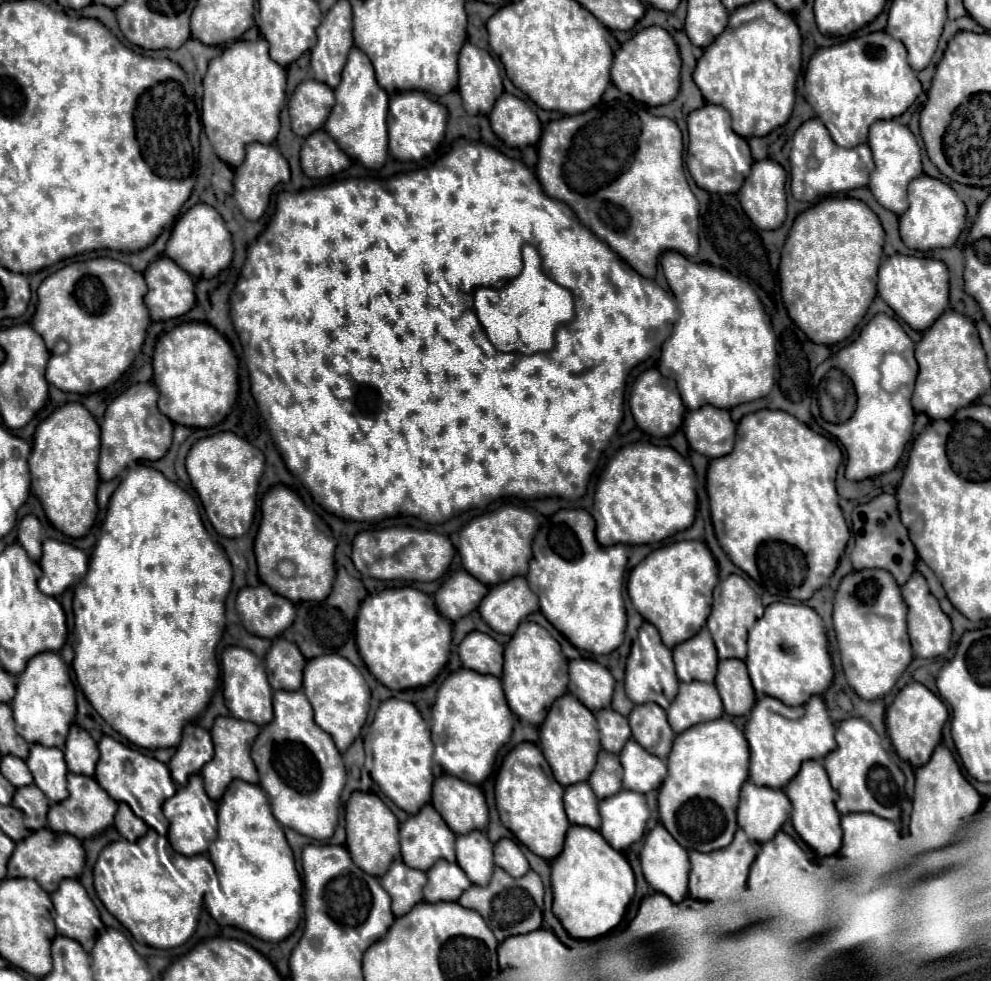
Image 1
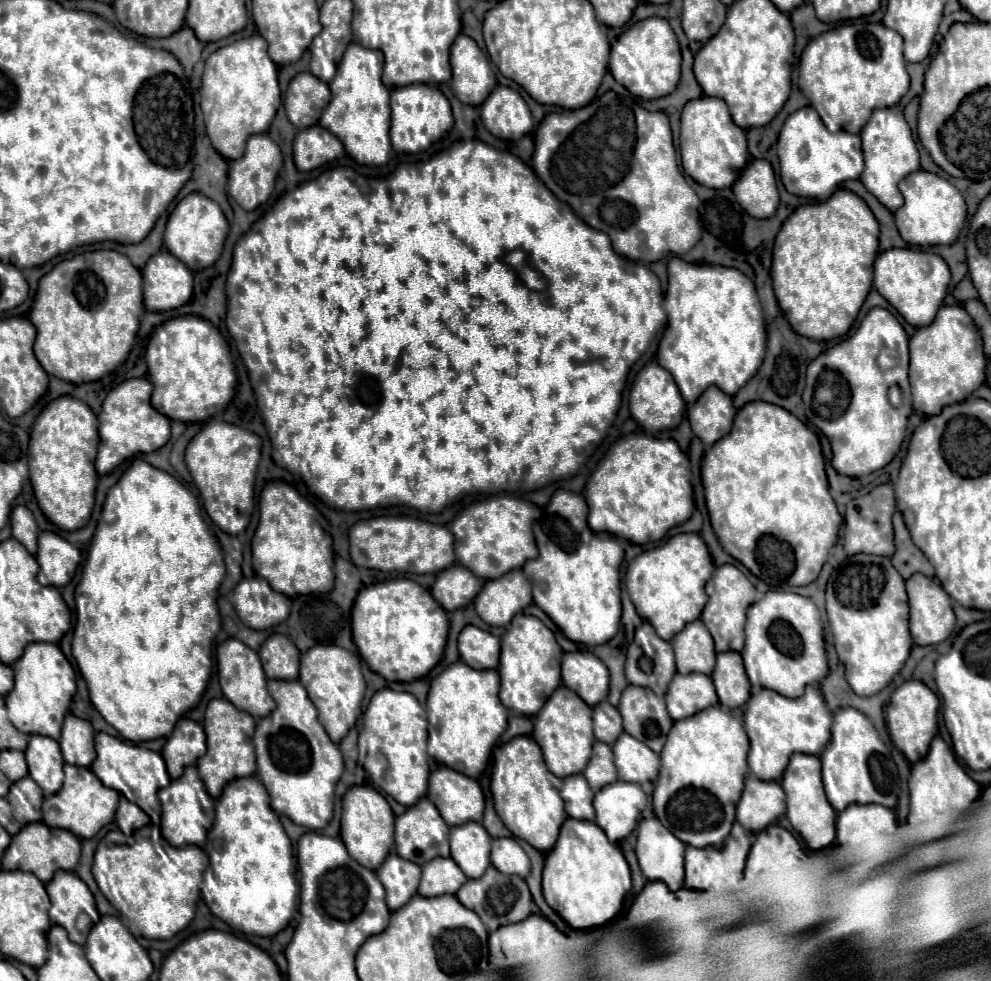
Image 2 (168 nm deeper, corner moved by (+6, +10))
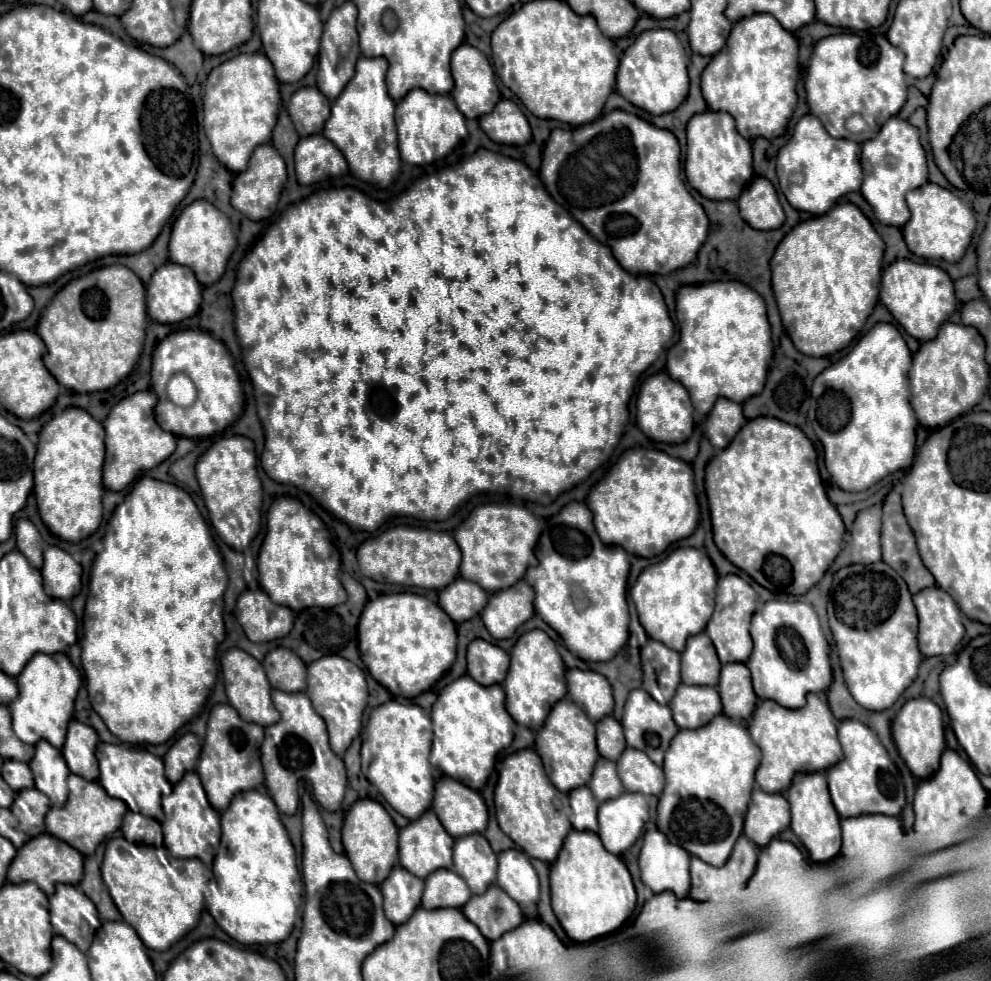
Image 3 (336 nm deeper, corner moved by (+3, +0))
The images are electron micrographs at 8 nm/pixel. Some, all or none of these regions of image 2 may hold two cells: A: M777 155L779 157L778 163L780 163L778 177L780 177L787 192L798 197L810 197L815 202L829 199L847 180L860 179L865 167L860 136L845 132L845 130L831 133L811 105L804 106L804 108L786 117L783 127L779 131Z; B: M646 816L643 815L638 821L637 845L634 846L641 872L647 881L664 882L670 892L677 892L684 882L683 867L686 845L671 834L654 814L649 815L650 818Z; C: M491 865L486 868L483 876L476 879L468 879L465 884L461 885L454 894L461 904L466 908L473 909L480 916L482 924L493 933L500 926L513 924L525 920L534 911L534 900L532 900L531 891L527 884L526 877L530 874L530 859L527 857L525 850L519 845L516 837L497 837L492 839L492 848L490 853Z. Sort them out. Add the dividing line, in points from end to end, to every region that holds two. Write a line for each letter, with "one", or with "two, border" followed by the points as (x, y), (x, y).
A: one
B: one
C: two, border (491, 865), (494, 865), (504, 873), (525, 877)

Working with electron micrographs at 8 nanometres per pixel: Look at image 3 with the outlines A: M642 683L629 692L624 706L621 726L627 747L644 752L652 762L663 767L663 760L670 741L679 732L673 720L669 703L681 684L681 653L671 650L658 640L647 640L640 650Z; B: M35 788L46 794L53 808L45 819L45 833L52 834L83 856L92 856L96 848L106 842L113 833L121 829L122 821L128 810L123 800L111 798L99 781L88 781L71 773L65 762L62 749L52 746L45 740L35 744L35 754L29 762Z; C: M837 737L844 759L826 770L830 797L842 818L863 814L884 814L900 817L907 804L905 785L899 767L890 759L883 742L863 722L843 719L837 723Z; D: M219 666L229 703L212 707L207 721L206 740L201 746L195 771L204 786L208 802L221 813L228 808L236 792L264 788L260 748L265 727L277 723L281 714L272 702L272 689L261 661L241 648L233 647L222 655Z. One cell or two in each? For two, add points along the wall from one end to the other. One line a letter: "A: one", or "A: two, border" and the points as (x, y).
A: two, border (640, 686), (657, 701), (668, 705)
B: two, border (71, 773), (65, 781), (67, 785), (66, 799), (62, 806), (53, 809)
C: one
D: two, border (228, 703), (246, 721), (259, 723), (264, 727)

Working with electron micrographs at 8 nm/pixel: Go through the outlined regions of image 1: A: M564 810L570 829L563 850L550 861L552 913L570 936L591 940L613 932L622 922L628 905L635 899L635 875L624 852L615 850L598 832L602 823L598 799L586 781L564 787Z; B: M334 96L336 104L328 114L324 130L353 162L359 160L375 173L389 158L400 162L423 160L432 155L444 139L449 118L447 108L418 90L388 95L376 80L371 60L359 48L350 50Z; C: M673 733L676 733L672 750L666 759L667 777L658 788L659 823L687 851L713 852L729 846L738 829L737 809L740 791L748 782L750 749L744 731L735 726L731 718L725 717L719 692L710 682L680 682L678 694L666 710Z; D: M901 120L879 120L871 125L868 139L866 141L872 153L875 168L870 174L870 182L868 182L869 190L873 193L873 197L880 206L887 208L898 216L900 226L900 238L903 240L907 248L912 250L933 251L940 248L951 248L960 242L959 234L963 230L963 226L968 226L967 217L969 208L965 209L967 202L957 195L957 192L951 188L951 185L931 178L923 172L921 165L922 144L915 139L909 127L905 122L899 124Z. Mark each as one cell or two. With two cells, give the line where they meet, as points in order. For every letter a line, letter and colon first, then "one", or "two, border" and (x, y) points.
A: two, border (570, 825), (586, 825), (597, 831)
B: two, border (390, 95), (386, 115), (387, 152), (389, 157)
C: two, border (724, 717), (703, 721), (676, 734)
D: two, border (923, 174), (918, 175), (908, 185), (907, 206), (898, 217)

